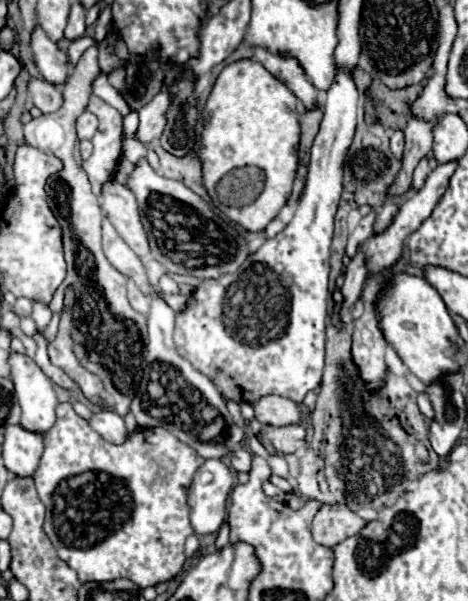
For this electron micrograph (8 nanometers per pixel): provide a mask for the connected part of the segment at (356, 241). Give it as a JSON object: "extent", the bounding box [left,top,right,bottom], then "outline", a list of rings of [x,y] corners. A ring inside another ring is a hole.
{"extent":[346,212,374,258],"outline":[[[374,212],[364,216],[360,220],[360,224],[354,228],[354,232],[348,236],[348,242],[346,242],[346,256],[348,258],[354,258],[358,252],[358,246],[362,246],[370,238],[372,226],[374,226]]]}

